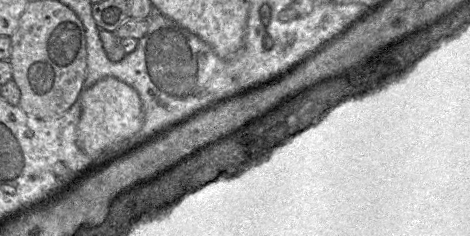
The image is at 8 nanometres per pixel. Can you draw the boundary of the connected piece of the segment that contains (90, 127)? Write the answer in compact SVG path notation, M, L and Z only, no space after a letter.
M107 76L80 94L81 117L77 131L78 146L90 157L98 157L111 146L130 138L142 124L142 101L139 93L127 83Z

